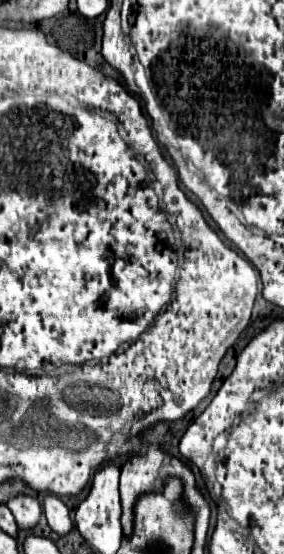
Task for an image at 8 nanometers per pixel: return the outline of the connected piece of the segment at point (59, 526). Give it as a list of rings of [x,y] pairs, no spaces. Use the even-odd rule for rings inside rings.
[[[44,494],[44,502],[42,502],[44,514],[48,518],[48,526],[60,534],[66,536],[72,530],[72,520],[70,520],[70,510],[66,508],[66,504],[56,496],[56,494]]]

